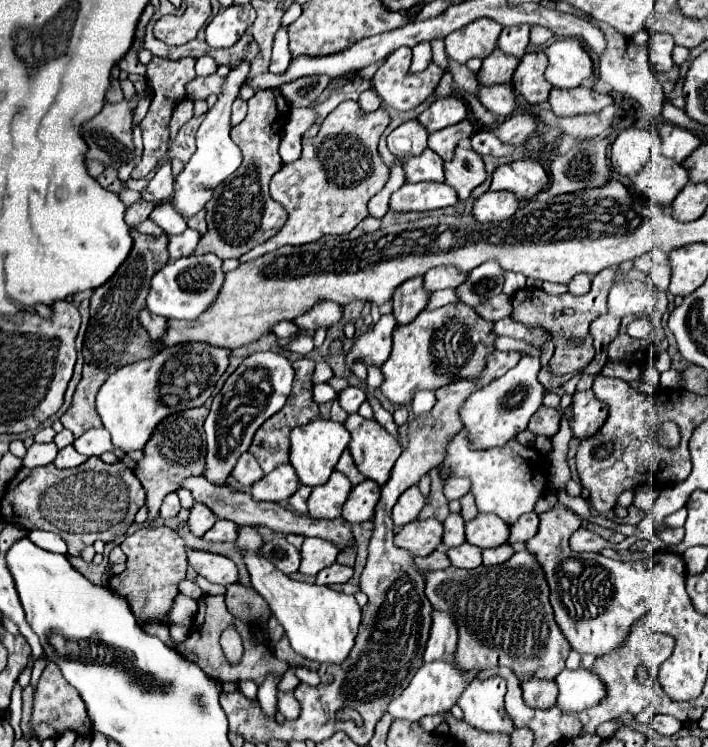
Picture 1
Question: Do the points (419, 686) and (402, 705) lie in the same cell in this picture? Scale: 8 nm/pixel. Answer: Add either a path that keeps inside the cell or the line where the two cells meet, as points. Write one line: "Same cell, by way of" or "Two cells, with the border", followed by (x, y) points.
Same cell, by way of (413, 698)

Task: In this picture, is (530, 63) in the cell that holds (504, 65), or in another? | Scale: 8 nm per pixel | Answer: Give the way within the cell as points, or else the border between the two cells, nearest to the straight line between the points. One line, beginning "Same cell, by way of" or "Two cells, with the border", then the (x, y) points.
Two cells, with the border (512, 83), (513, 74), (515, 73), (517, 66), (519, 65), (520, 59)

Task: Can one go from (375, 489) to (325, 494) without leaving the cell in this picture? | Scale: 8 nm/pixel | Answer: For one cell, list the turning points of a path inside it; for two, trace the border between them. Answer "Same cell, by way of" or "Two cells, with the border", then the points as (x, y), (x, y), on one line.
Two cells, with the border (342, 517), (343, 506), (345, 505), (345, 502), (347, 501), (349, 494), (351, 493), (352, 485)

